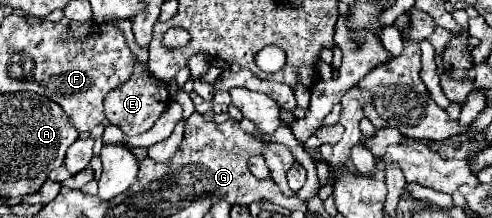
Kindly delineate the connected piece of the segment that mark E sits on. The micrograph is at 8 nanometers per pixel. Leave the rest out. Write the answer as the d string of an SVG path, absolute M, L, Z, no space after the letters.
M135 61L131 79L127 83L121 83L115 91L109 91L107 99L103 101L107 121L111 125L121 127L125 135L139 135L139 133L149 131L155 125L155 121L163 115L163 111L167 109L169 103L171 103L171 97L169 97L167 85L163 81L155 79L149 73L147 65L141 63L141 61Z

